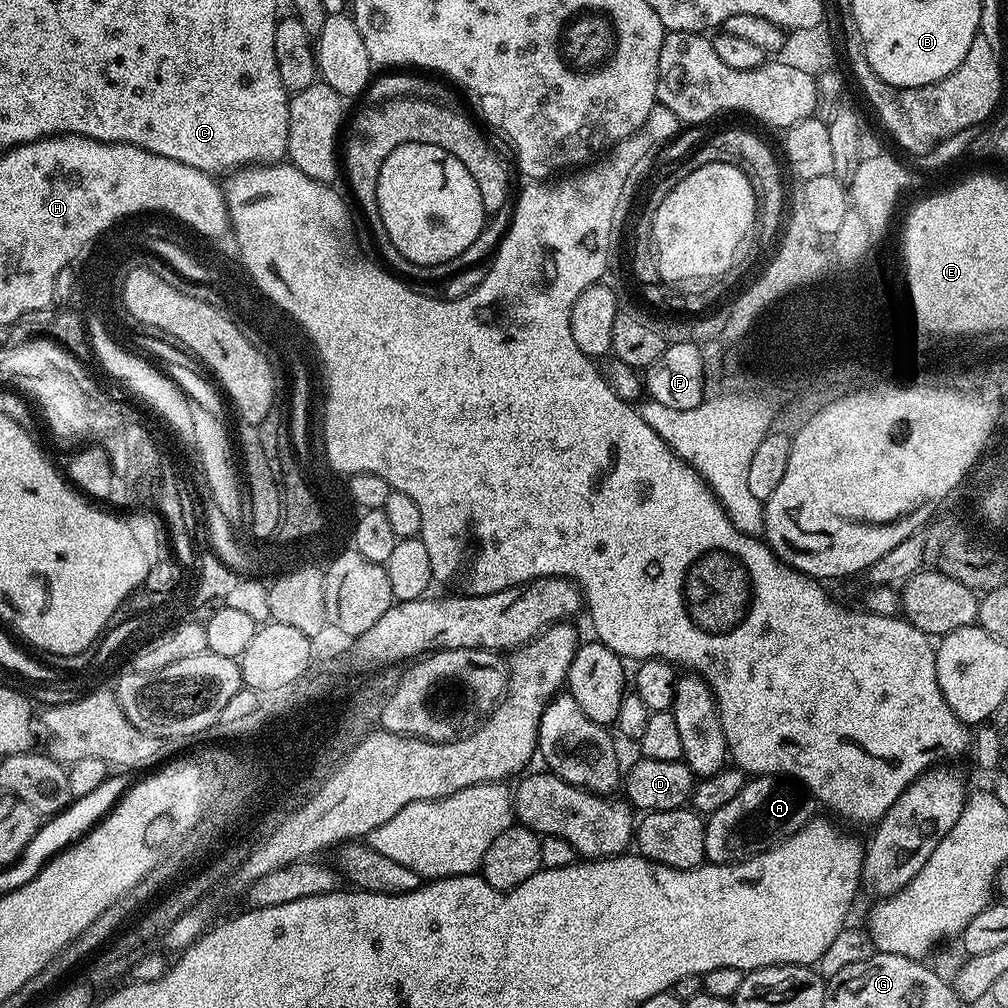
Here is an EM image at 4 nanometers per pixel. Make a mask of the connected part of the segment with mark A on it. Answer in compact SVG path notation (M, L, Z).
M760 774L749 779L740 793L735 794L718 810L711 812L704 825L704 855L714 864L734 864L748 860L781 844L813 819L817 801L803 784L776 774Z

